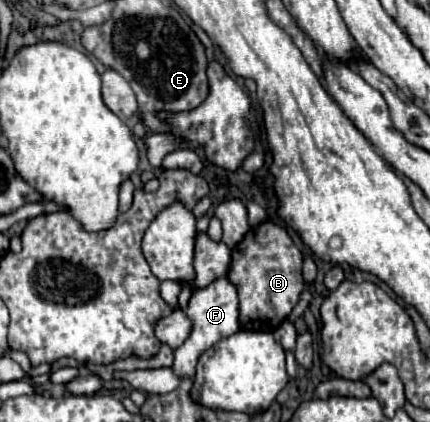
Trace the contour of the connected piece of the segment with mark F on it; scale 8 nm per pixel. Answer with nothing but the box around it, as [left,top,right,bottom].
[171,277,239,377]

